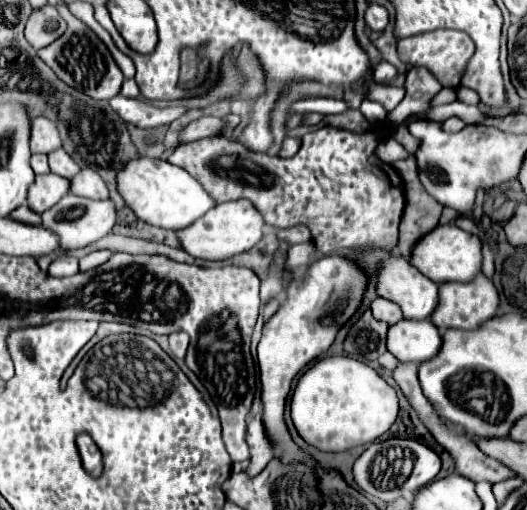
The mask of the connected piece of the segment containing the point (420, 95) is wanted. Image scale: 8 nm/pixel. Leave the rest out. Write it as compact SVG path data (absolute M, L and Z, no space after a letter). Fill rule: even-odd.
M412 67L406 75L406 95L400 101L398 109L394 109L394 113L388 113L388 123L398 125L404 123L406 117L426 111L430 107L430 99L440 89L442 85L438 83L438 79L434 79L434 75L428 69Z

